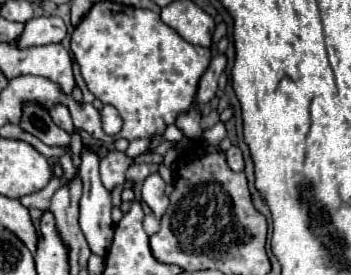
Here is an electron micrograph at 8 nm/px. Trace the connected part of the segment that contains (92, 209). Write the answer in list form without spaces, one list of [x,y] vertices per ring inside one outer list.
[[[84,145],[80,157],[82,163],[78,167],[78,173],[84,185],[80,199],[80,227],[90,251],[104,257],[114,237],[114,223],[110,219],[112,195],[100,181],[98,153],[94,153],[90,145]]]

